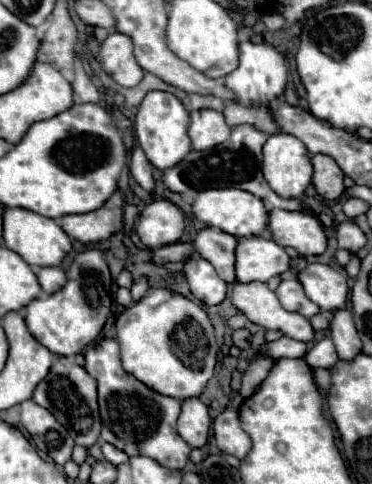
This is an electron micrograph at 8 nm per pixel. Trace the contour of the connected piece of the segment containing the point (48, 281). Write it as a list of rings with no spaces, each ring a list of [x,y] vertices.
[[[37,268],[35,274],[37,274],[37,280],[41,284],[41,290],[47,296],[51,296],[53,292],[59,292],[67,280],[67,274],[63,268]]]

